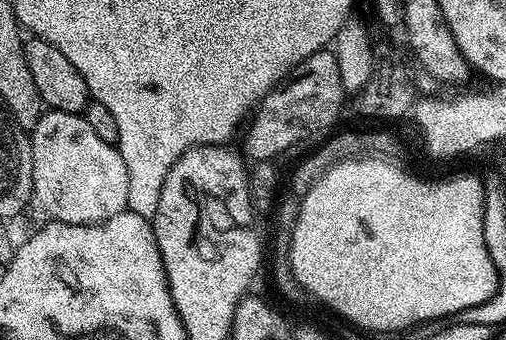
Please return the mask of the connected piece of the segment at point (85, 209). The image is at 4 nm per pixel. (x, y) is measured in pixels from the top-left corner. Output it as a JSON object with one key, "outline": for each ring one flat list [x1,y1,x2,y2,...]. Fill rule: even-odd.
{"outline":[[49,109,42,112,41,118,35,123,35,127,31,131,31,140,33,142,33,195,32,200,41,204,41,209,46,214,46,218,62,221,68,225,97,225,101,221,111,219,111,215,119,215,126,212,129,208,127,203,127,163,123,163,123,155,118,151,116,144,112,141,104,141,99,139,99,135,95,135,95,130,91,128,91,123,87,123,84,116,79,113,64,113,58,109]]}

